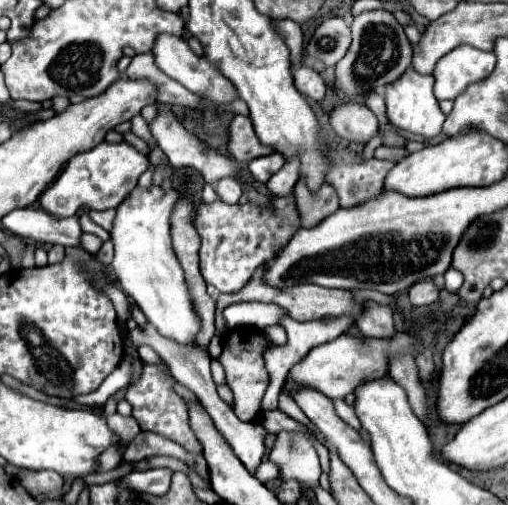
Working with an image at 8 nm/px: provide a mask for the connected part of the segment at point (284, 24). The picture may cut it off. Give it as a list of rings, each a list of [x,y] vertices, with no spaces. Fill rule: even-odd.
[[[276,19],[274,29],[278,35],[284,37],[288,49],[290,49],[290,61],[292,65],[302,63],[302,29],[296,21],[290,19]]]

